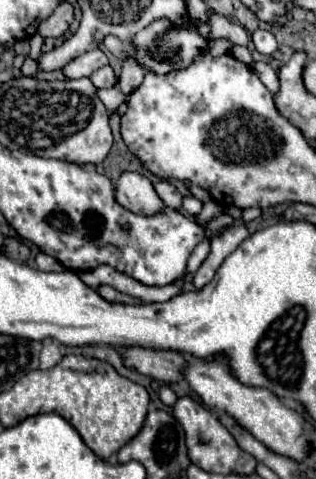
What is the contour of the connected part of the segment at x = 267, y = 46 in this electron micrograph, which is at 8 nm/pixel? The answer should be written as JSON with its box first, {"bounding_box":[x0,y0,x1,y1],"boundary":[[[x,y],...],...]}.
{"bounding_box":[251,29,277,55],"boundary":[[[261,29],[255,31],[251,35],[251,41],[255,43],[255,49],[259,53],[263,53],[263,55],[271,55],[277,49],[277,41],[275,41],[275,37],[269,31],[261,31]]]}

